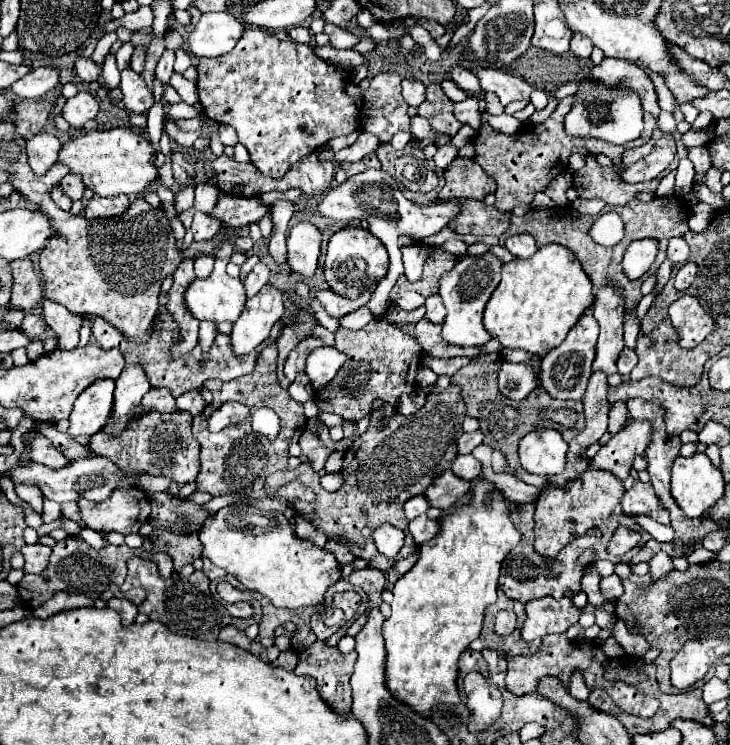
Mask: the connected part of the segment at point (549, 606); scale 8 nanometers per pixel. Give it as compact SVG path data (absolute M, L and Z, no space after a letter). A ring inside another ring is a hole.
M550 596L530 600L526 604L526 622L522 626L522 638L532 642L534 638L542 638L548 634L566 632L574 622L578 622L580 614L594 612L595 607L587 604L583 608L576 608L570 598L554 600Z

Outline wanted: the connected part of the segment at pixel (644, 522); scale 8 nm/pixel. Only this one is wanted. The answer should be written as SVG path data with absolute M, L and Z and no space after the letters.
M636 516L634 520L636 520L636 524L642 526L654 540L658 540L658 542L670 542L670 540L674 540L674 530L672 530L670 526L662 526L660 522L656 522L656 520L650 518L650 516Z

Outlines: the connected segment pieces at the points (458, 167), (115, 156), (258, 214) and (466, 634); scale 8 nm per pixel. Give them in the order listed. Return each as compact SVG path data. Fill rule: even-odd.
M456 158L444 170L446 184L438 194L438 200L454 200L454 198L474 198L482 200L486 194L496 190L494 180L470 158Z
M114 128L114 130L96 130L80 138L74 138L62 146L60 162L68 164L72 172L80 172L86 188L94 190L100 196L118 196L118 194L142 194L154 180L158 180L158 168L152 162L156 148L144 132L132 128Z
M220 192L218 204L210 216L220 218L226 228L236 228L236 226L248 226L252 222L258 222L262 216L270 212L272 212L272 206L262 204L258 198L226 196L224 192Z
M480 480L470 496L470 502L456 506L454 514L442 518L440 534L420 546L420 560L394 584L392 616L386 618L382 624L382 636L386 642L386 688L398 702L410 706L416 714L432 718L432 710L436 704L460 704L460 694L456 686L458 658L470 646L470 642L480 636L484 610L486 606L496 602L502 562L506 554L518 544L518 538L520 532L508 518L506 498L490 482Z

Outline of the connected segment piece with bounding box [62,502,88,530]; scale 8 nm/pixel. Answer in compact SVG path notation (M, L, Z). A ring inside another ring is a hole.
M68 502L68 504L64 504L64 506L62 506L62 514L64 514L68 520L76 522L82 530L88 528L88 526L80 520L80 508L78 508L78 502Z

